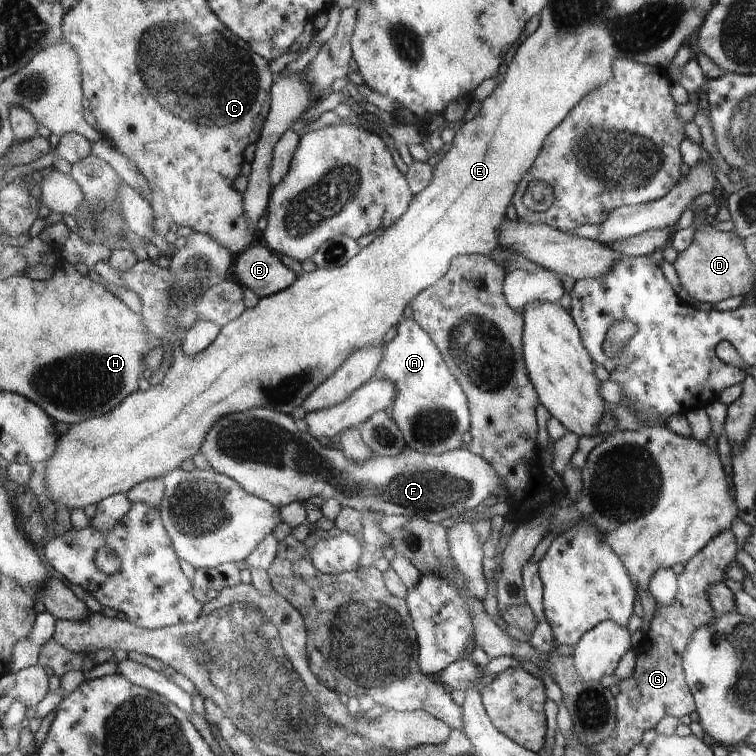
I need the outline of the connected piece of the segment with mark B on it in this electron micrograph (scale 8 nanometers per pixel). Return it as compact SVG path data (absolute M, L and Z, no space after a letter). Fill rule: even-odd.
M255 242L236 261L239 284L259 298L277 294L296 280L296 272L285 266L264 243Z

